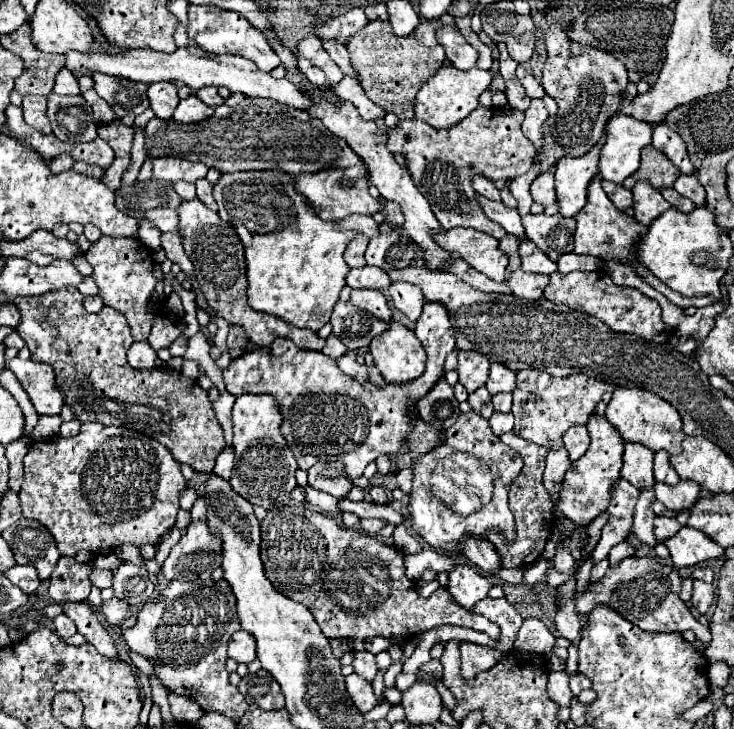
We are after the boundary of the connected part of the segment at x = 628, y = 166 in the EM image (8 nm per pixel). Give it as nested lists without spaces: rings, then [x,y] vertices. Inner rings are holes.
[[[617,113],[607,121],[605,129],[607,133],[599,155],[599,173],[605,181],[623,183],[623,179],[639,169],[639,153],[651,143],[655,127]]]

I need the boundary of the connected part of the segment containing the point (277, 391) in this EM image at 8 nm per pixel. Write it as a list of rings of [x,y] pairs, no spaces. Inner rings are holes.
[[[425,303],[423,313],[417,319],[415,335],[427,351],[427,369],[413,383],[403,383],[403,385],[389,385],[387,383],[385,387],[377,387],[377,385],[369,383],[369,387],[365,387],[365,385],[357,383],[355,379],[351,379],[349,375],[345,375],[343,371],[339,371],[339,365],[335,359],[331,359],[319,351],[297,349],[295,343],[291,343],[289,339],[275,339],[273,347],[271,345],[261,347],[261,349],[255,349],[251,353],[245,351],[241,357],[231,361],[227,369],[223,369],[225,391],[229,391],[235,397],[239,397],[243,393],[257,393],[257,395],[269,393],[275,397],[279,411],[281,411],[281,417],[283,417],[283,421],[281,421],[283,437],[287,439],[287,443],[297,459],[297,465],[303,471],[311,469],[319,459],[339,459],[345,465],[347,477],[353,481],[355,477],[363,475],[363,469],[367,467],[367,463],[375,461],[383,453],[395,455],[401,449],[401,439],[409,437],[409,453],[397,461],[397,469],[403,469],[403,467],[409,467],[413,463],[413,459],[417,459],[419,455],[433,449],[441,439],[441,431],[433,429],[431,425],[423,423],[421,419],[417,419],[415,427],[409,429],[407,409],[411,405],[415,405],[417,399],[423,397],[437,383],[437,379],[443,375],[445,357],[455,349],[455,329],[449,321],[447,309],[441,303]]]

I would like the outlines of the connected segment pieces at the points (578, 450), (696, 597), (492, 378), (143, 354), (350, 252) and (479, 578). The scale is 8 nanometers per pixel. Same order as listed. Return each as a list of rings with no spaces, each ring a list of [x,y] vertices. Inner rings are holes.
[[[573,425],[565,435],[563,435],[563,443],[569,451],[569,459],[577,461],[579,457],[585,455],[585,451],[589,449],[589,435],[587,435],[587,427],[585,425]]]
[[[695,579],[695,583],[693,583],[691,605],[697,607],[697,609],[701,611],[701,615],[705,615],[707,609],[709,609],[709,605],[711,605],[711,601],[713,601],[713,587],[711,587],[709,583],[705,583],[705,581]]]
[[[493,363],[485,387],[489,389],[491,395],[501,393],[501,391],[513,391],[515,389],[515,371],[503,367],[501,363]]]
[[[147,341],[141,343],[133,343],[127,351],[127,361],[131,367],[135,369],[153,369],[155,367],[155,351],[151,349],[151,345]]]
[[[357,235],[345,249],[345,261],[349,267],[363,267],[365,265],[365,249],[367,249],[367,243],[369,243],[369,237],[365,235]]]
[[[457,565],[455,571],[449,573],[447,589],[465,609],[471,609],[477,601],[485,599],[491,587],[493,585],[489,583],[489,579],[477,573],[471,565]]]

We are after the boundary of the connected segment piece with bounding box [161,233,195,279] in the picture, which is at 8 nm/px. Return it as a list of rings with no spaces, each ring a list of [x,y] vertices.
[[[161,233],[161,247],[165,249],[167,259],[177,263],[181,267],[181,271],[185,271],[187,277],[195,279],[193,263],[187,259],[187,255],[183,251],[183,241],[179,239],[179,233]]]

